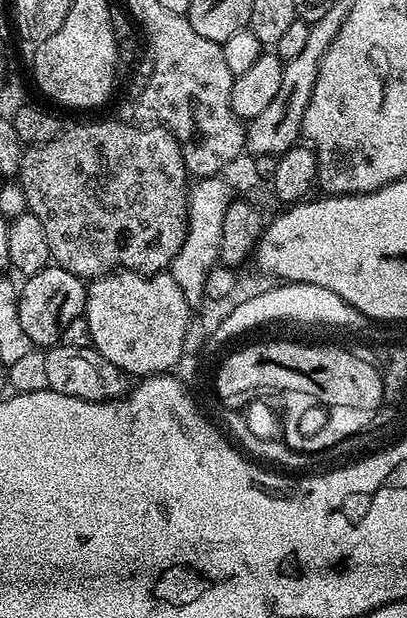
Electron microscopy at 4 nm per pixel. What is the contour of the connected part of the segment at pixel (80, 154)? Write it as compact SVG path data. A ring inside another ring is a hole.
M101 119L98 123L77 123L74 127L66 126L53 140L45 144L30 146L22 157L19 182L27 197L28 214L39 217L39 221L43 221L43 230L47 232L50 260L56 266L67 269L86 281L92 281L102 275L120 270L138 271L140 275L155 275L172 268L173 259L179 253L189 229L191 176L189 170L185 168L181 143L173 136L172 131L168 131L163 126L133 123L120 123L117 119Z

